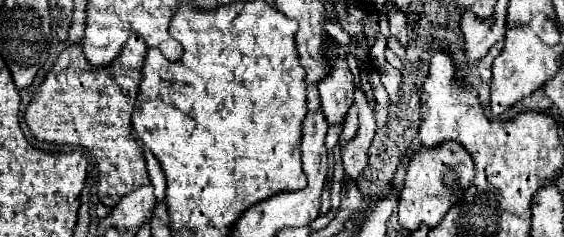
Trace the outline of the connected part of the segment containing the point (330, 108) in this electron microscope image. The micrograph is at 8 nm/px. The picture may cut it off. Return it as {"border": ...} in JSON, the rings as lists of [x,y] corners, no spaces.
{"border":[[[331,47],[325,53],[331,59],[333,71],[317,85],[321,95],[321,109],[329,125],[343,125],[345,115],[353,105],[355,83],[345,61],[345,51],[339,47]]]}

